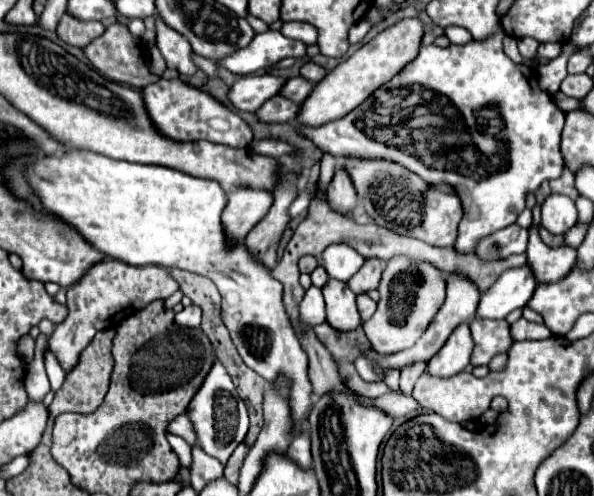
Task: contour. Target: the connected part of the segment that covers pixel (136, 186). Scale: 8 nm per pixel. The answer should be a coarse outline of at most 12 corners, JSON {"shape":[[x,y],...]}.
{"shape":[[68,148],[42,208],[132,266],[208,276],[242,360],[312,400],[282,286],[228,248],[220,184]]}

